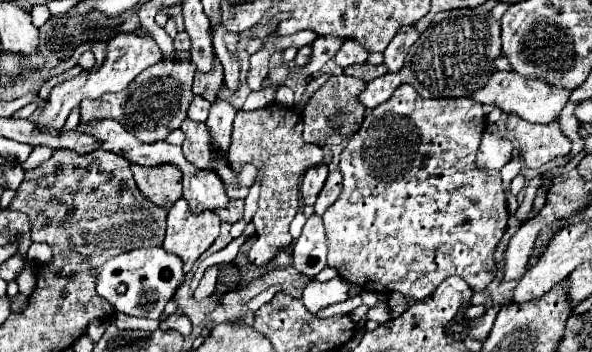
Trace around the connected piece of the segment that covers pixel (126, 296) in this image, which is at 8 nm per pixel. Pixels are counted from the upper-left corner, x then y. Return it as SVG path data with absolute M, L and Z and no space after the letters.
M162 247L134 249L134 251L128 251L128 253L122 253L122 255L110 259L108 263L112 263L110 283L106 285L106 265L104 265L102 271L98 273L96 291L108 303L112 303L112 307L118 313L124 313L124 315L158 319L160 313L164 311L164 305L174 297L176 289L184 281L182 261L178 259L178 255L166 253Z

